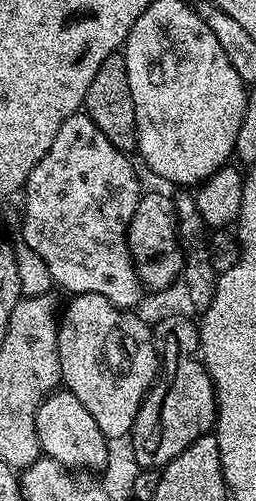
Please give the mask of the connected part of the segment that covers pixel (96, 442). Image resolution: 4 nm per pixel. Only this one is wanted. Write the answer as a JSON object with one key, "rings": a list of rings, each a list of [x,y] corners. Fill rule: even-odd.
{"rings":[[[59,388],[44,399],[36,412],[36,428],[38,445],[45,457],[78,472],[98,472],[105,466],[108,440],[100,432],[96,420],[92,420],[92,415],[85,410],[84,404],[80,404],[80,400],[76,400],[70,390]]]}

